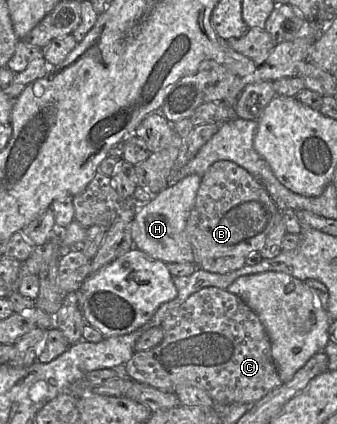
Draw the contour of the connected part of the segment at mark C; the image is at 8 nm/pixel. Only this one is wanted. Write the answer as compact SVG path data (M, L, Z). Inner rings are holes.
M205 287L190 295L165 317L163 340L155 347L135 351L124 365L124 375L157 389L174 392L177 385L205 390L214 403L254 404L283 384L271 354L271 343L257 314L226 289Z

